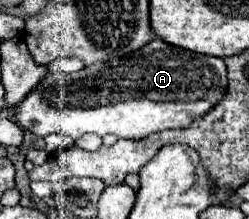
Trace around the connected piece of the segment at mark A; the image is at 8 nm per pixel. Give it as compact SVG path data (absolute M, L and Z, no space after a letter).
M153 39L143 49L121 57L119 61L89 65L73 75L53 75L43 79L17 105L17 121L23 129L39 137L63 133L71 139L79 139L83 133L95 133L99 137L113 133L121 139L143 139L157 131L191 127L193 121L209 113L227 95L227 91L229 81L225 79L225 63L221 57L191 53L181 47L173 47L163 39Z

